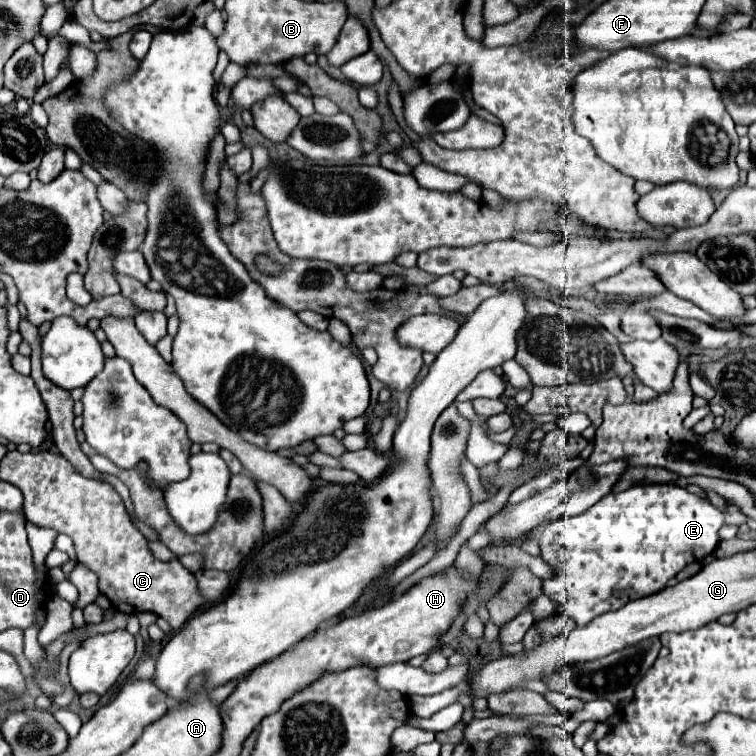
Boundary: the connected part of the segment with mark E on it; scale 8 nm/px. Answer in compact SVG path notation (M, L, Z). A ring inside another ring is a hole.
M645 483L621 493L609 493L585 513L561 517L543 527L539 537L541 559L555 569L555 577L543 579L543 595L557 603L557 613L571 617L579 627L583 627L597 615L621 609L627 601L661 591L687 563L701 561L719 547L719 529L723 525L739 527L745 521L747 517L733 503L727 501L727 511L719 511L709 503L709 499L671 483Z

